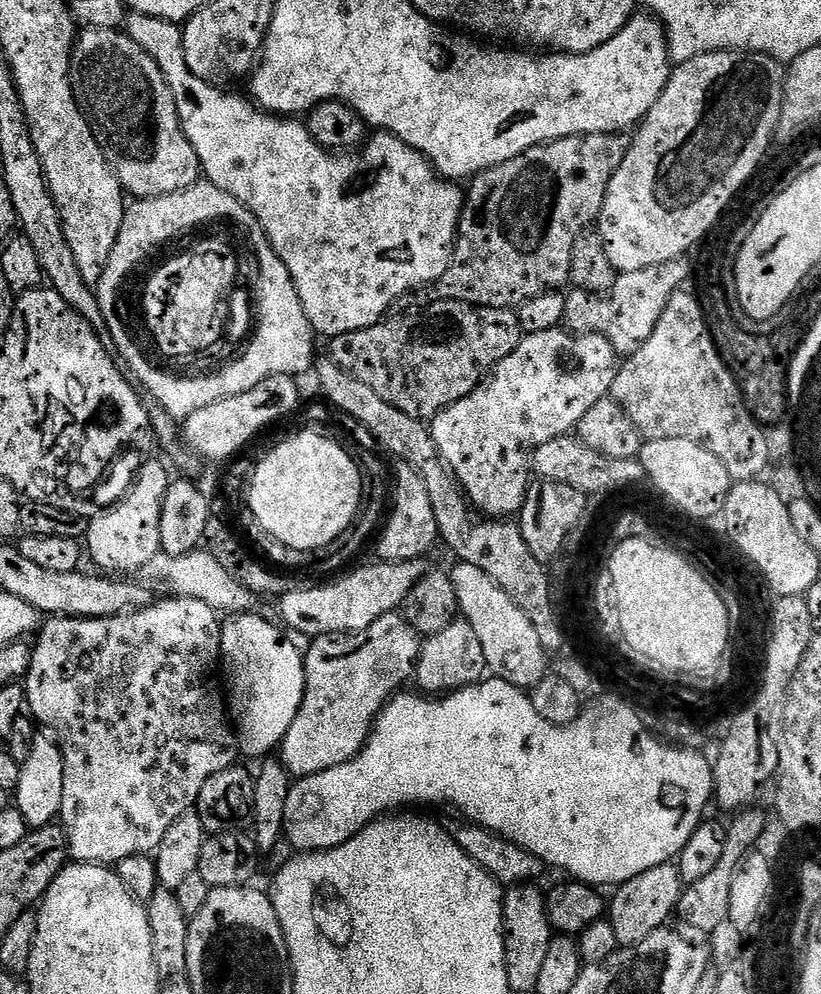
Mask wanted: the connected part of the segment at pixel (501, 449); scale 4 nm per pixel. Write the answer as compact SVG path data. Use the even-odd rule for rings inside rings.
M563 327L551 328L550 330L542 330L541 332L527 333L521 339L520 345L506 358L502 358L502 362L498 362L496 367L480 381L480 385L472 391L466 398L462 398L458 402L454 402L448 408L442 409L438 415L433 416L430 421L430 431L432 440L436 443L437 452L448 452L448 456L452 456L452 460L447 467L454 473L455 479L458 481L463 495L481 513L490 518L512 518L519 513L524 506L524 499L528 497L530 485L528 485L528 472L530 476L530 457L535 453L540 445L550 442L559 436L569 435L579 425L582 417L586 414L586 410L590 410L590 406L594 406L599 400L605 399L611 393L612 383L616 377L616 367L618 364L618 355L612 348L611 342L606 337L600 335L573 335L573 340L568 344L569 333ZM456 444L468 444L468 448L472 448L472 456L464 456L464 452L460 452L460 448L456 448Z

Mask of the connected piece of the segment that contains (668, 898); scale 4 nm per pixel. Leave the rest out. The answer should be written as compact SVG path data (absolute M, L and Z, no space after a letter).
M675 863L654 866L654 870L646 870L646 874L638 874L638 878L630 878L619 885L610 896L610 907L606 916L616 935L617 945L631 946L641 944L654 930L665 927L677 911L677 904L682 893L682 881L679 867Z

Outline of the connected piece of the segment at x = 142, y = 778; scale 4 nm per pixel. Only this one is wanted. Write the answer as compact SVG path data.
M181 596L156 598L152 603L145 604L134 612L123 612L121 616L53 616L43 621L35 637L36 644L34 643L32 648L32 665L29 666L28 675L23 681L24 694L27 711L34 717L35 723L53 728L57 738L60 739L60 752L64 755L62 757L64 785L58 820L68 839L68 855L73 861L82 864L118 866L131 856L147 856L155 853L160 847L162 838L166 838L166 830L170 830L170 826L174 826L178 818L182 818L197 807L202 786L206 786L206 781L214 778L214 774L237 763L240 746L236 742L236 730L232 727L230 713L226 707L226 696L218 679L222 672L221 627L221 617L213 608L206 606L206 602L198 598Z

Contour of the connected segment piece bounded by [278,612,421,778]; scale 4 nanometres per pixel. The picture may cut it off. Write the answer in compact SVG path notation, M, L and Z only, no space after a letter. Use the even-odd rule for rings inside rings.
M387 612L378 622L366 626L361 632L339 632L317 636L303 653L304 658L304 697L298 710L298 718L294 718L294 726L286 734L284 743L278 749L279 759L293 777L313 776L319 772L330 770L334 766L342 766L353 760L364 749L376 719L388 705L388 701L401 691L407 680L413 679L416 662L420 658L421 641L416 629L412 628L403 615Z

